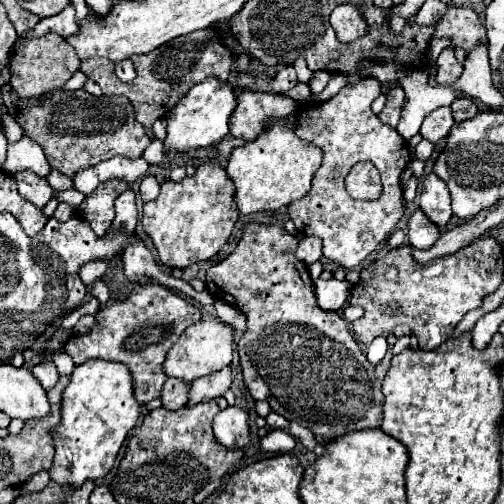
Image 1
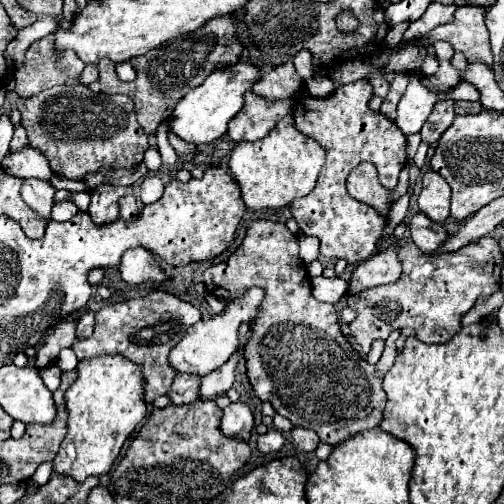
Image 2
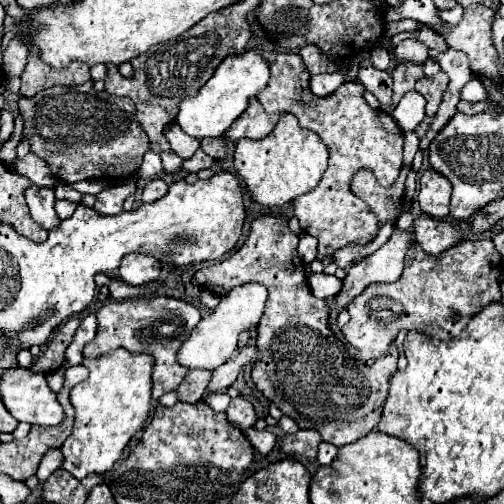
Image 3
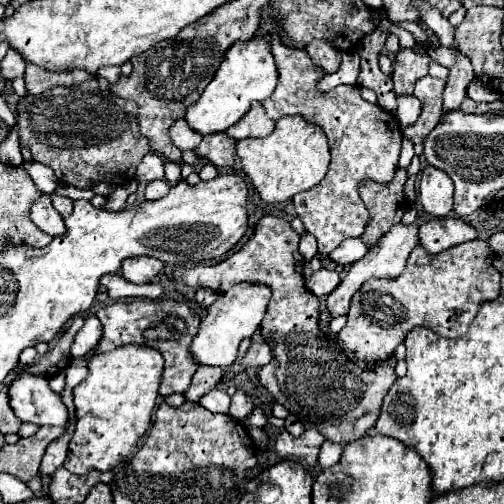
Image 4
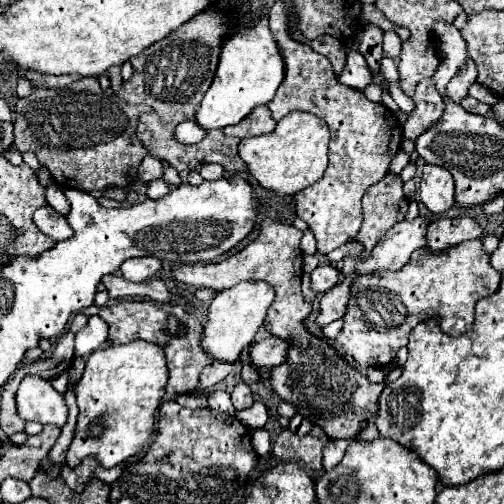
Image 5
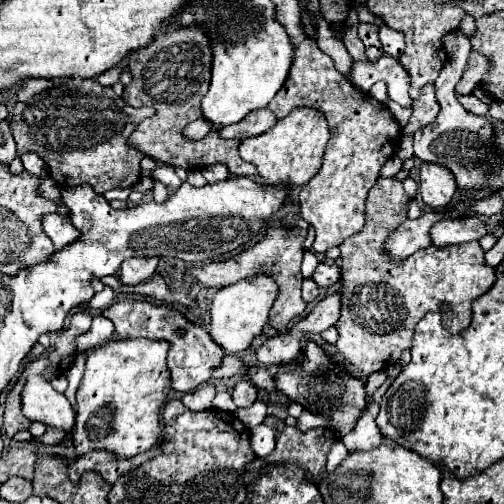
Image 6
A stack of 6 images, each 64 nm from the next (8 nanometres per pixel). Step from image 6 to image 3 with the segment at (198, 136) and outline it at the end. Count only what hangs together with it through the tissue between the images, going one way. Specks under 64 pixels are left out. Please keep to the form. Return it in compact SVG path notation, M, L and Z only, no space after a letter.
M172 122L170 126L166 126L164 130L166 140L170 142L170 148L184 160L192 158L194 152L200 148L198 140L192 140L192 136L184 136L184 132L180 132L180 128L176 128L176 122Z

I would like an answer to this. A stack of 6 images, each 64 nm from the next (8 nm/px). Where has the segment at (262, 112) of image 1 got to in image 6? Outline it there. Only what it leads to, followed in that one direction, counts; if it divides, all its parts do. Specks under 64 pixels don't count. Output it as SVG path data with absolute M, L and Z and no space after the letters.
M262 108L258 112L250 112L244 120L240 120L240 124L220 128L220 136L224 136L224 138L240 138L242 140L242 138L250 138L250 136L256 136L256 134L264 134L274 124L276 124L276 116L272 114L272 110Z

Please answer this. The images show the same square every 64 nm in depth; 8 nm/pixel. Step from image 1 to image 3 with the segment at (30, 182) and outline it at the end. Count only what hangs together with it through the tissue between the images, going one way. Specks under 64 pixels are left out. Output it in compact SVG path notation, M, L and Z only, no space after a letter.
M30 184L26 188L24 196L26 196L26 204L30 208L32 220L36 220L42 228L50 230L50 228L56 228L56 224L60 224L60 220L54 212L54 188Z

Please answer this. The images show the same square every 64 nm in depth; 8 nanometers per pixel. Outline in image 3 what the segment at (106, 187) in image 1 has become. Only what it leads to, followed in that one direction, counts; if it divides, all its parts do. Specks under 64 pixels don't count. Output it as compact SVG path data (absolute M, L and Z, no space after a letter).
M124 184L124 186L112 186L96 194L96 202L92 210L100 216L116 216L122 212L122 204L128 198L128 194L134 194L136 186Z

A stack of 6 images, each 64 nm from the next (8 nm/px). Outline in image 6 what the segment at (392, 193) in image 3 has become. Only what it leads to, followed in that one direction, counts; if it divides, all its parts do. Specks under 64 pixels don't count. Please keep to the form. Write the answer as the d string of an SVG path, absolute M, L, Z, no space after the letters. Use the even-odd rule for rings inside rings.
M380 178L368 192L366 198L366 224L360 232L350 236L340 244L342 252L342 292L344 292L344 302L342 302L342 316L336 322L338 328L338 350L356 364L366 376L378 370L386 370L388 366L396 364L400 360L402 350L410 348L412 336L414 336L414 326L428 314L428 312L441 312L443 316L444 327L452 334L459 333L460 330L466 330L472 320L472 310L470 304L486 294L492 284L496 282L494 268L486 264L484 260L484 250L480 248L478 242L464 242L460 246L448 246L448 248L436 248L428 246L424 250L414 252L408 260L400 264L392 264L384 254L382 254L382 244L396 228L400 222L406 220L410 198L406 196L402 182L396 178ZM442 304L448 306L452 312L450 314L442 312Z

